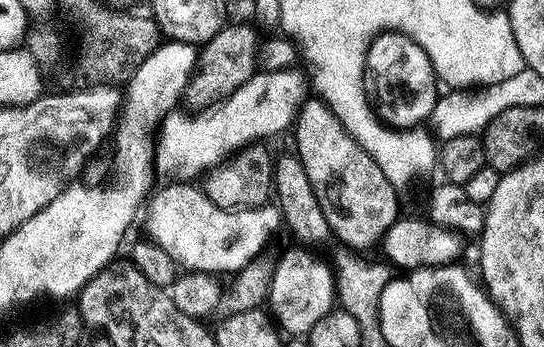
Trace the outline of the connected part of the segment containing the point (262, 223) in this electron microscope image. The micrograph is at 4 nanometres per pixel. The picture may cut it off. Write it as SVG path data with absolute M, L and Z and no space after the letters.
M172 182L168 188L153 193L149 201L150 206L150 233L149 239L161 246L170 255L175 265L193 270L195 273L219 274L218 272L233 272L238 274L243 271L253 260L263 255L262 247L266 240L274 236L278 227L283 227L284 221L281 212L274 206L260 208L247 208L245 210L231 210L216 206L205 191L202 192L190 182Z

